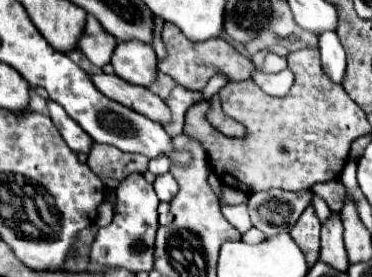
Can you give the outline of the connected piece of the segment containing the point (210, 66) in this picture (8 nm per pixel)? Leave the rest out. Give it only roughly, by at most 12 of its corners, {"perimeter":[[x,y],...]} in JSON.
{"perimeter":[[163,27],[159,73],[201,91],[215,73],[245,81],[277,73],[287,59],[267,53],[261,67],[225,39],[189,41]]}

